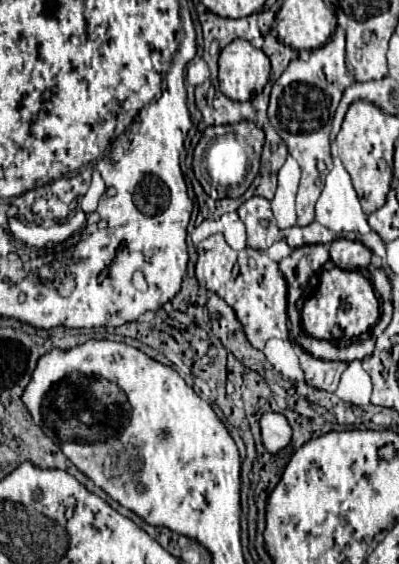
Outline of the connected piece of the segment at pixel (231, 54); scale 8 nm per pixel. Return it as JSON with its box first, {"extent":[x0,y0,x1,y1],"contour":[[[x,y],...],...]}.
{"extent":[219,39,269,101],"contour":[[[235,39],[219,55],[219,85],[231,101],[249,101],[269,81],[269,57],[249,41]]]}

